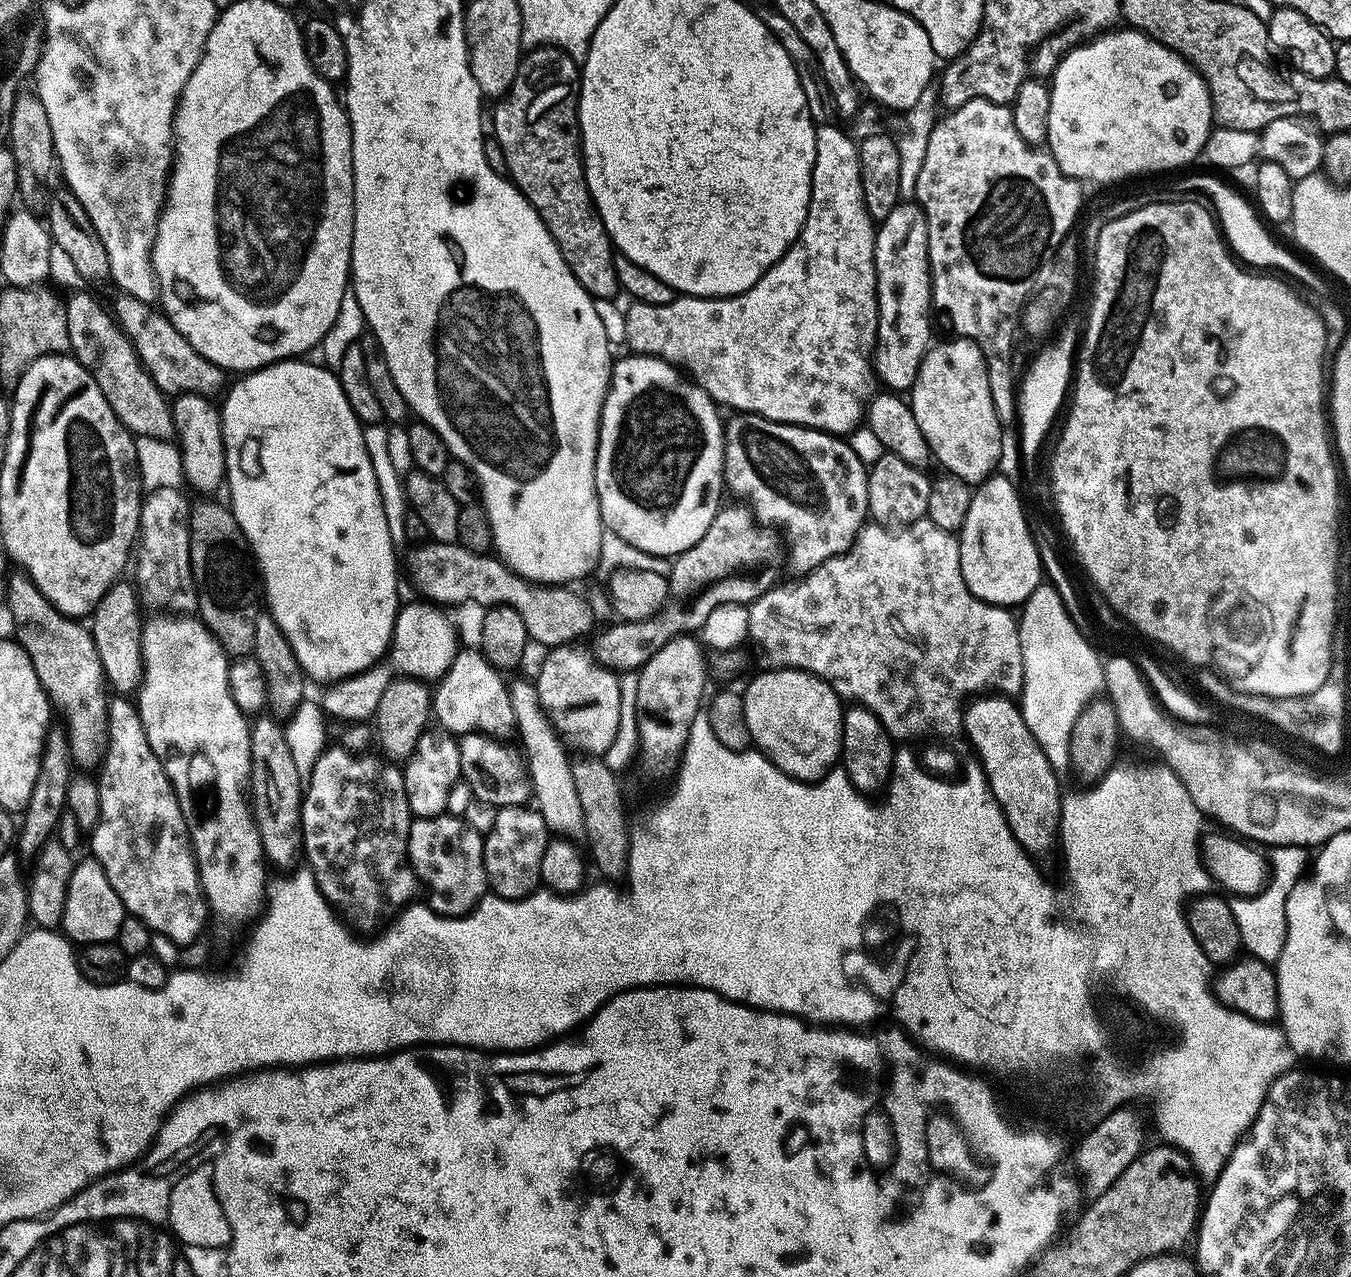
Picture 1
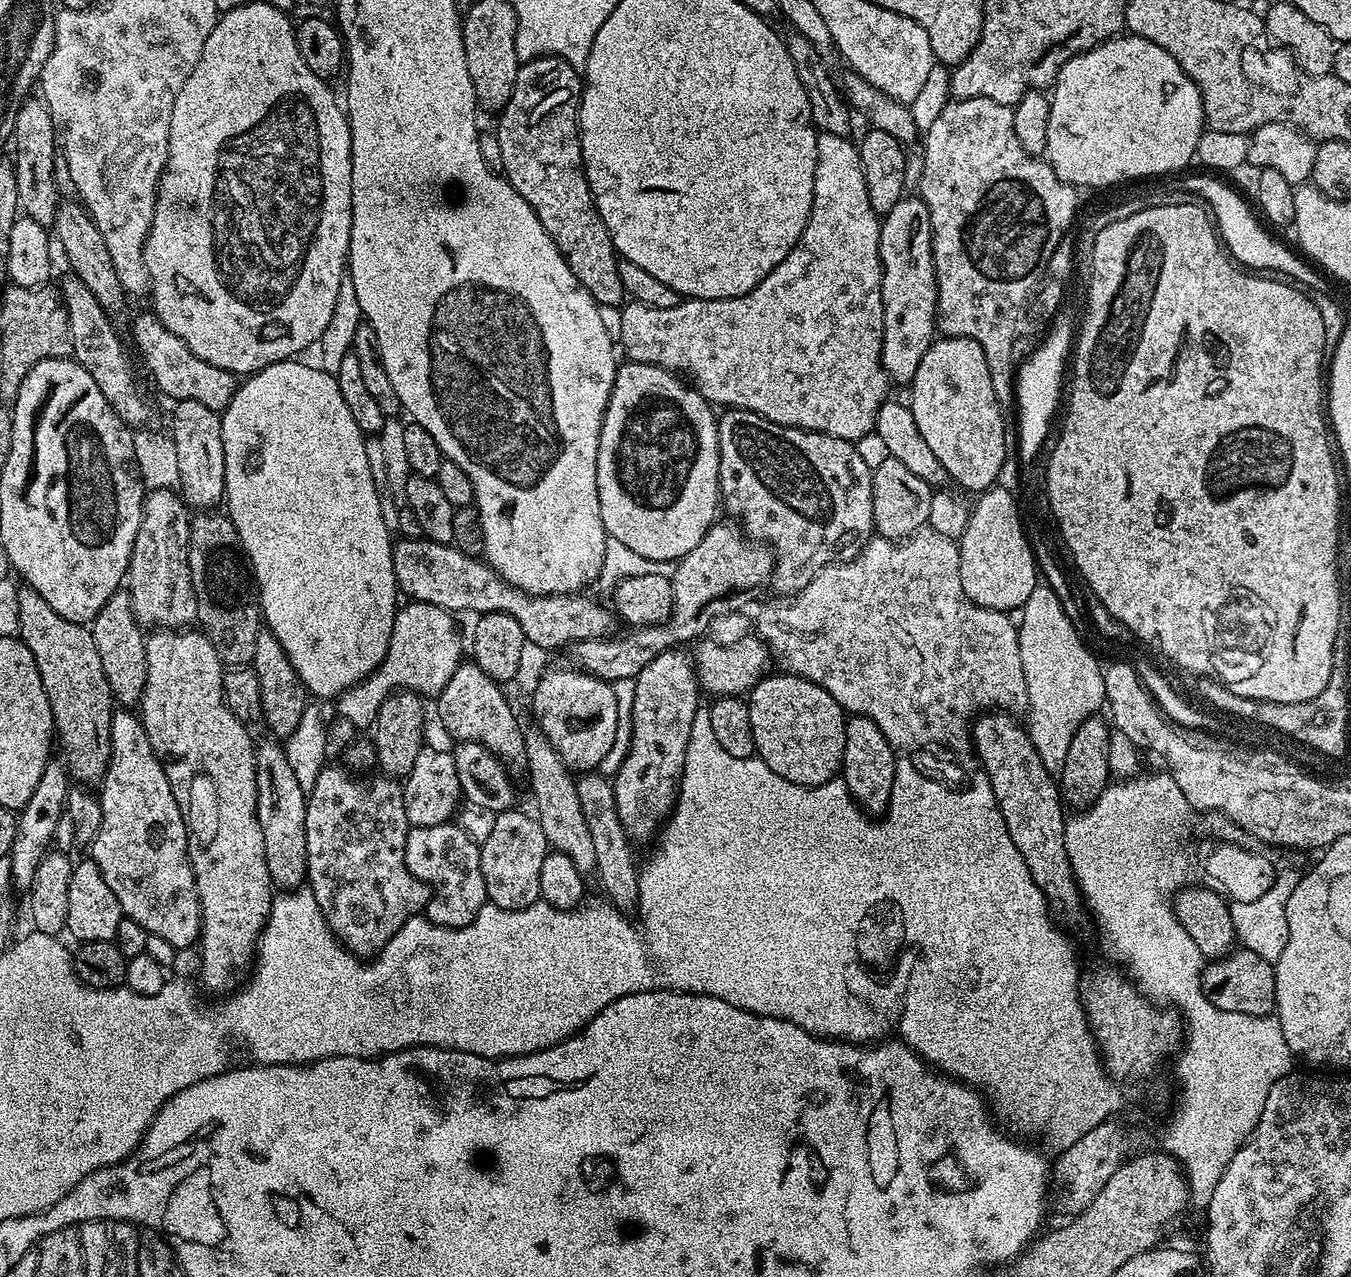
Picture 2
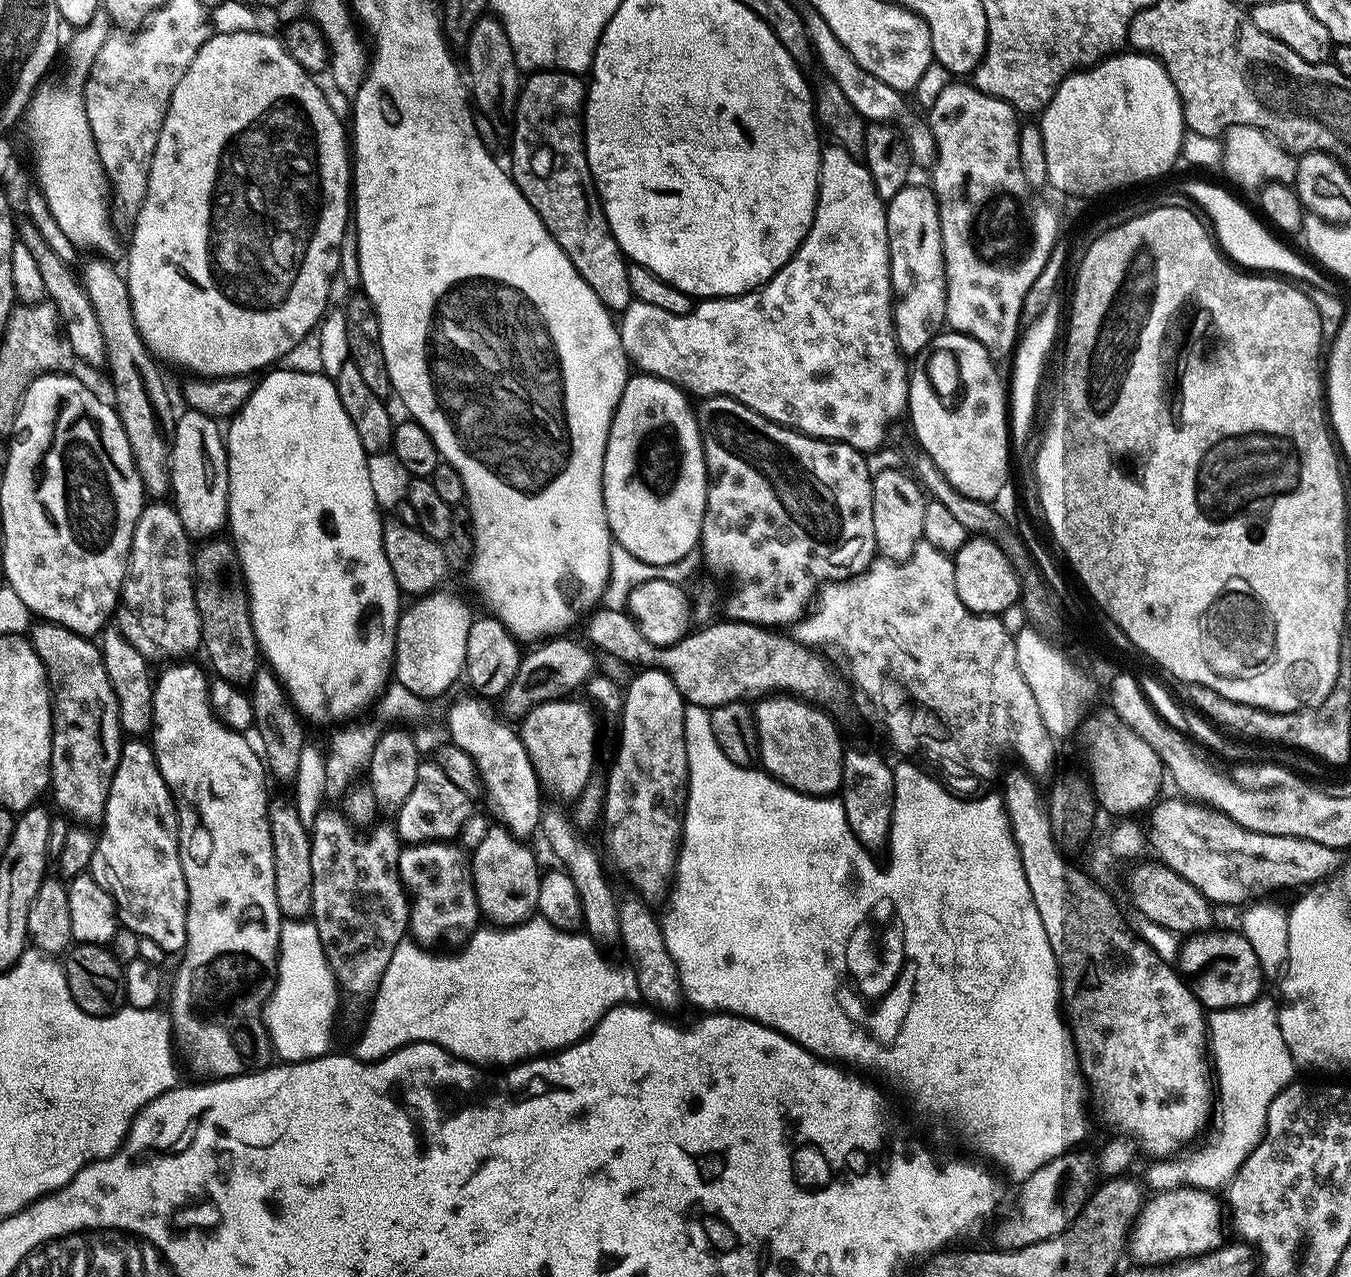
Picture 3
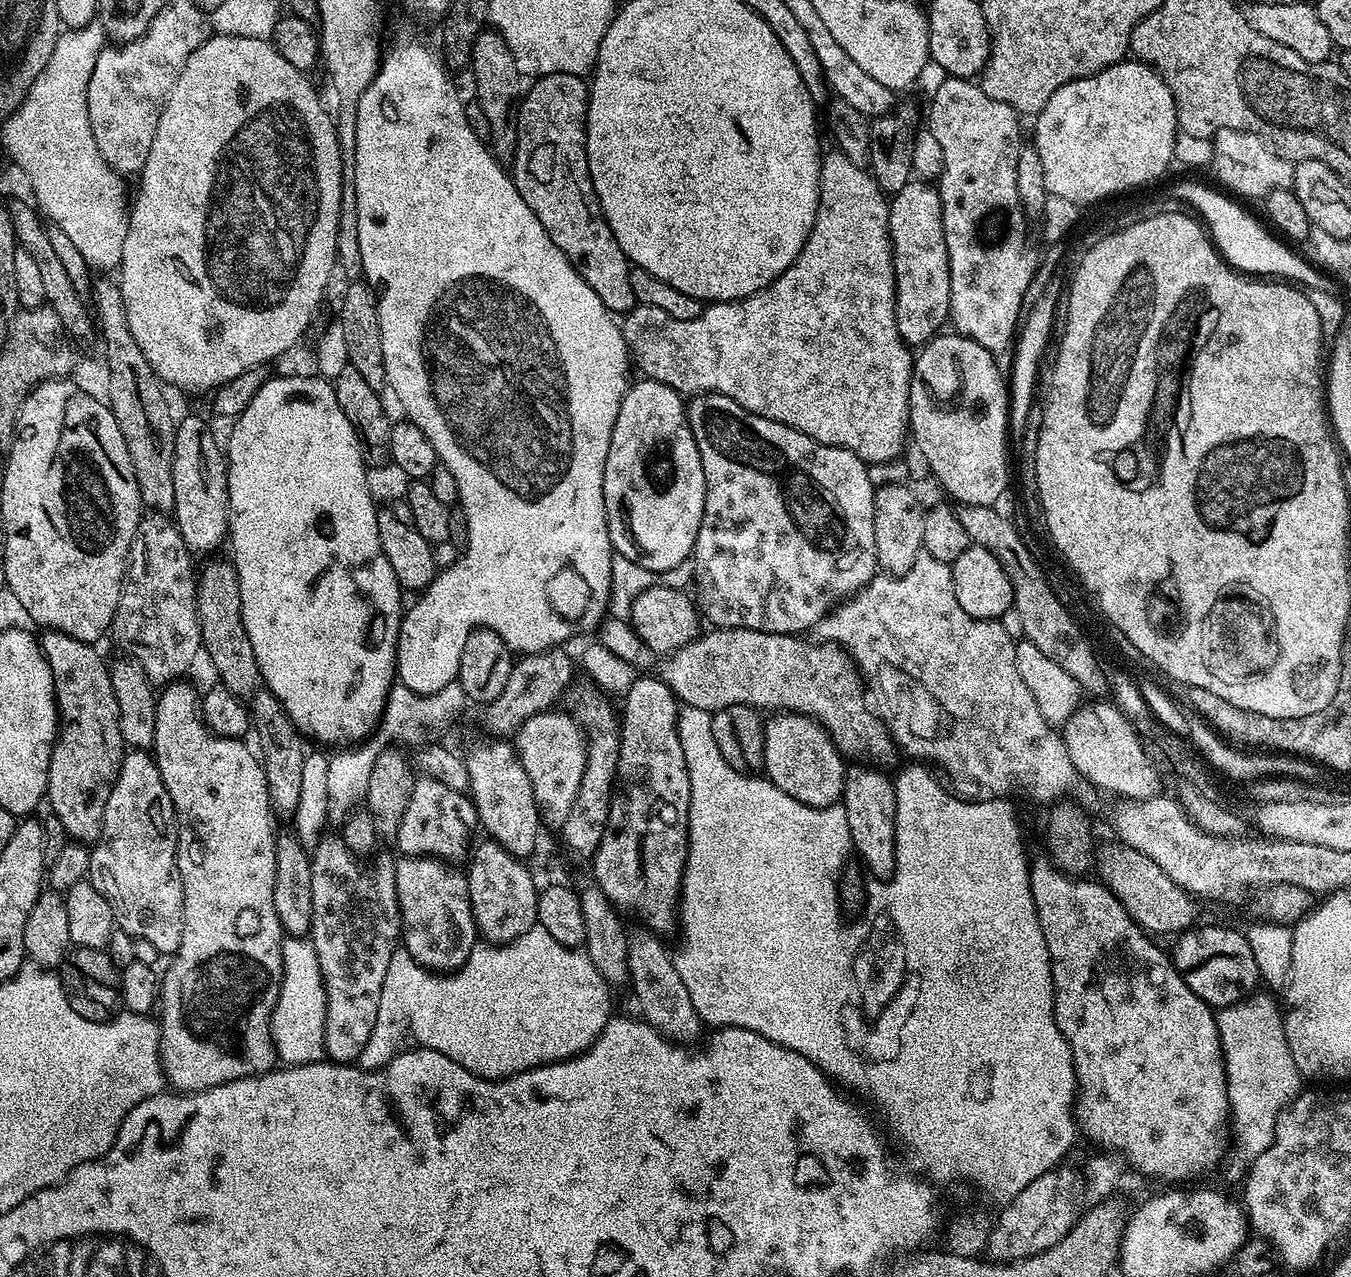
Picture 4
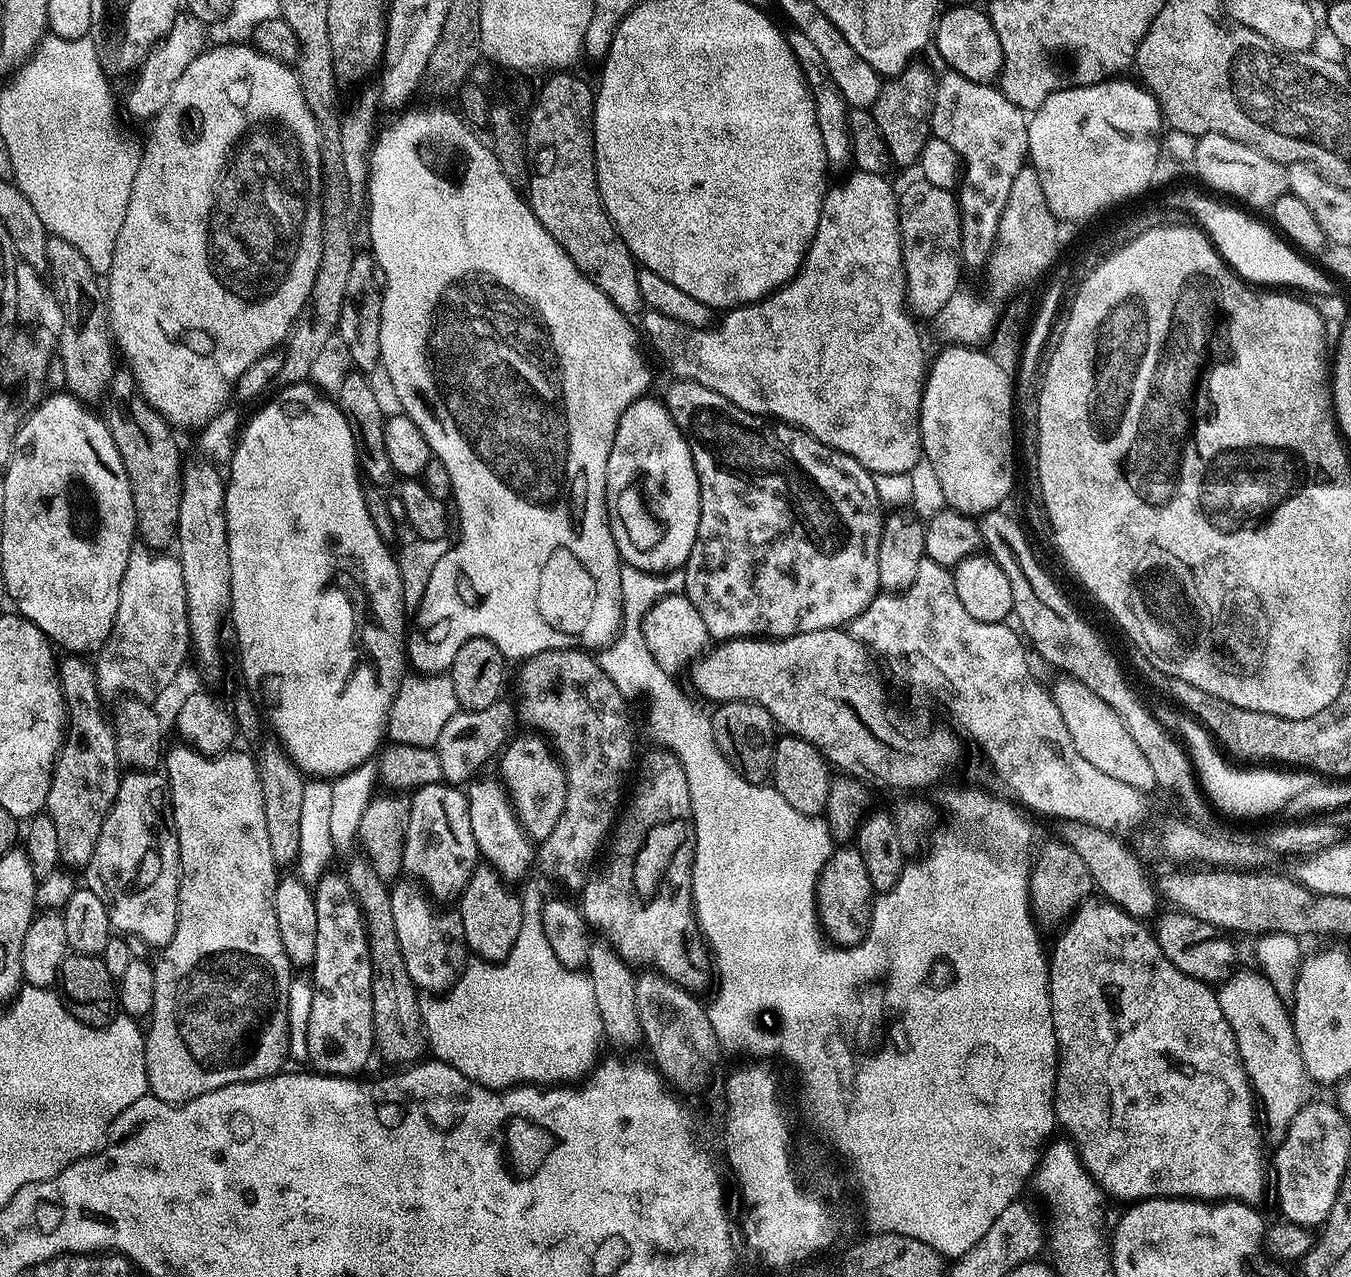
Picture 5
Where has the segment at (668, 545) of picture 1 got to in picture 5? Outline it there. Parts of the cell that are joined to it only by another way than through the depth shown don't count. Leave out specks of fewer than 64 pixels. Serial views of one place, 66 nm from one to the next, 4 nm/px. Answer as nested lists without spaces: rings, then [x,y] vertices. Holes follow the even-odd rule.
[[[648,399],[636,400],[626,409],[614,434],[606,466],[608,525],[624,564],[633,564],[647,572],[670,572],[684,567],[694,546],[700,517],[700,483],[690,446],[669,414],[667,403]]]

